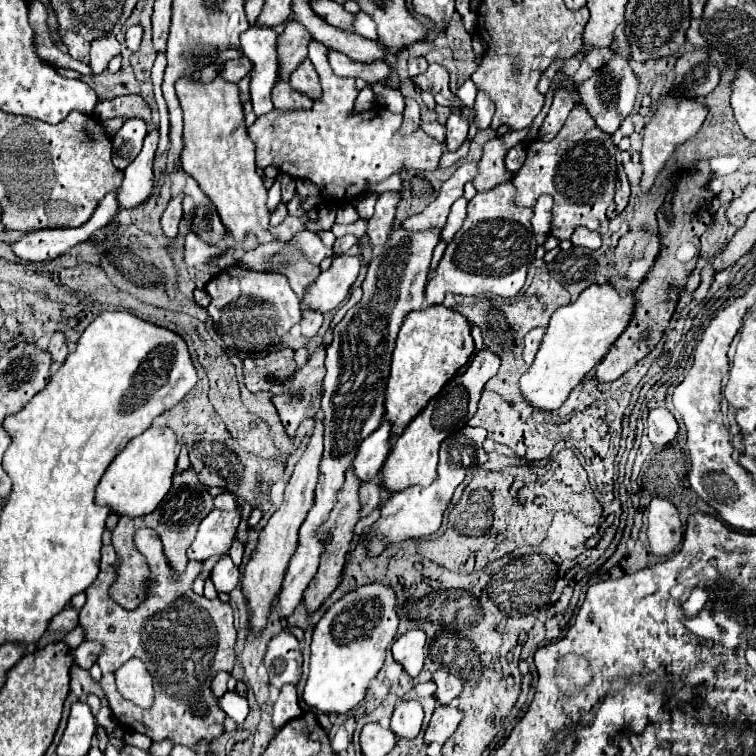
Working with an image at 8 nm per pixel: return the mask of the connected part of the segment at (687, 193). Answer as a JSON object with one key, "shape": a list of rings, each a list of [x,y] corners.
{"shape":[[[708,162],[696,164],[696,172],[683,173],[680,182],[674,186],[674,190],[668,192],[664,206],[658,210],[658,224],[660,224],[660,252],[656,256],[654,266],[650,268],[646,280],[636,288],[634,292],[634,314],[630,318],[628,328],[620,334],[620,338],[612,344],[610,352],[604,356],[604,360],[596,366],[594,380],[596,382],[612,382],[618,380],[624,372],[628,372],[638,360],[648,356],[656,344],[660,342],[664,330],[668,328],[668,322],[676,310],[678,298],[682,288],[686,288],[690,272],[696,268],[698,252],[700,252],[700,236],[706,232],[708,226],[712,226],[714,216],[710,214],[710,206],[716,198],[714,192],[710,192],[708,182],[712,180],[712,168]]]}

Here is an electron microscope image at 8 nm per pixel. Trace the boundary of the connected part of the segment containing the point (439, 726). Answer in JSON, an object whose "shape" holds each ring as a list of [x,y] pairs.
{"shape":[[[436,706],[424,740],[444,744],[458,728],[460,718],[464,718],[464,710],[460,710],[458,706]]]}

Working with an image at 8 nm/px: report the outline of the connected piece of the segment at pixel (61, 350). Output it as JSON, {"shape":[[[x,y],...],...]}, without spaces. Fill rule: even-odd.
{"shape":[[[58,330],[58,332],[52,336],[52,340],[50,340],[50,344],[48,344],[48,352],[52,354],[52,360],[54,360],[56,364],[64,362],[64,358],[68,356],[68,342],[66,342],[66,336],[64,336],[62,330]]]}

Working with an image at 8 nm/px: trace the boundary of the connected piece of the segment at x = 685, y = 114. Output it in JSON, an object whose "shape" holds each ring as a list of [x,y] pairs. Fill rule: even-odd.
{"shape":[[[664,96],[662,98],[658,112],[644,126],[644,138],[642,138],[642,168],[644,168],[644,174],[642,174],[642,182],[640,182],[642,192],[650,192],[656,176],[664,170],[666,162],[674,156],[674,152],[684,142],[692,140],[700,132],[706,114],[708,114],[708,108],[704,108],[704,104],[698,102],[698,100],[684,100],[684,98],[676,98],[676,96]]]}

